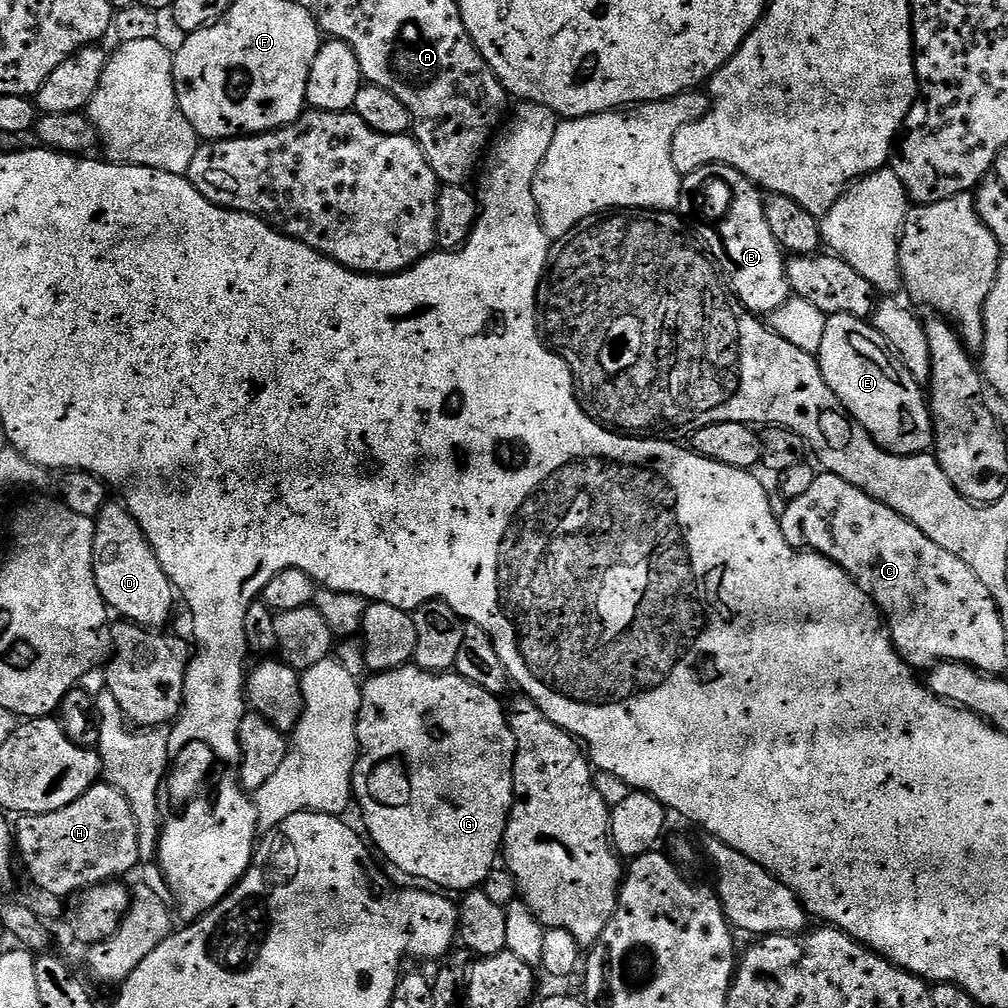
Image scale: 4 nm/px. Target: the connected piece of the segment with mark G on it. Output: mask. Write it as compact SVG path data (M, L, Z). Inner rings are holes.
M376 601L369 603L360 638L365 667L384 672L373 680L363 681L360 716L356 719L358 755L352 790L368 827L367 839L374 848L376 843L375 851L380 851L398 871L413 876L416 879L413 881L449 893L467 894L479 889L488 871L498 864L508 816L516 798L512 777L516 739L508 725L509 713L505 705L504 708L500 705L501 697L482 690L482 686L474 686L474 682L457 676L455 671L425 672L415 666L398 668L413 659L417 646L412 617L401 608Z

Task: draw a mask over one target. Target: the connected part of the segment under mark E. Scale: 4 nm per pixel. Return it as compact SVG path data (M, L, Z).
M829 316L823 321L824 333L820 336L818 359L826 378L826 386L834 390L836 397L852 419L857 420L872 436L879 448L885 448L896 456L918 456L927 453L934 444L932 413L925 389L905 372L887 342L867 319L859 316Z

